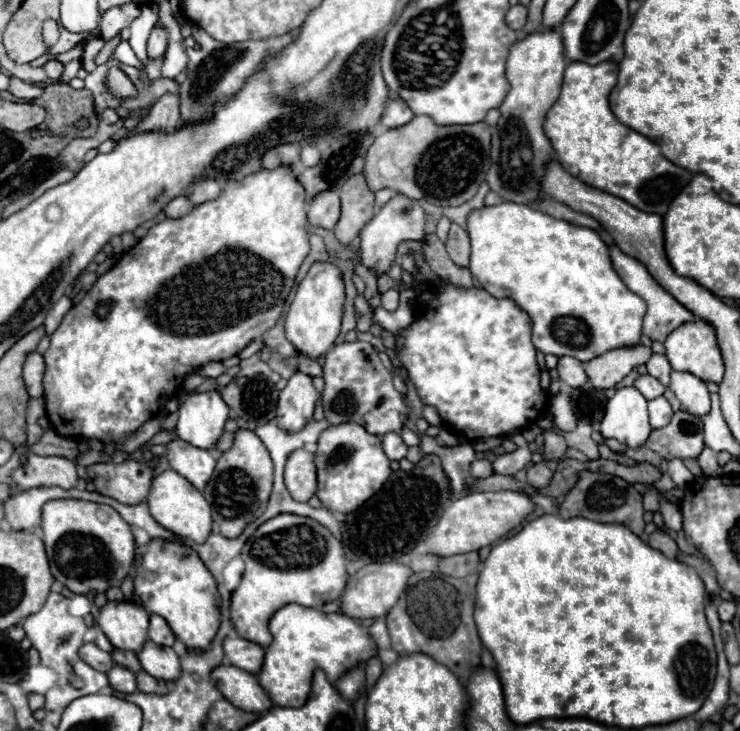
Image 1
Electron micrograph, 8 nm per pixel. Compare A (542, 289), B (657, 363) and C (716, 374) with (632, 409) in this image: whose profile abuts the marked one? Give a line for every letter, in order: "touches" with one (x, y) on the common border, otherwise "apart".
A: apart
B: apart
C: apart

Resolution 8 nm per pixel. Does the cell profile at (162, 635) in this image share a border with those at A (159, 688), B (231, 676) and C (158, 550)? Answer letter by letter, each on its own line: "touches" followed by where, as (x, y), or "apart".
A: apart
B: apart
C: touches (165, 622)

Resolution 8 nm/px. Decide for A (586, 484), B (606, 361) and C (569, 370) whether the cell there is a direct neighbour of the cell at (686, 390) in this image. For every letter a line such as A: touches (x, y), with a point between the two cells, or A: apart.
A: apart
B: apart
C: apart

